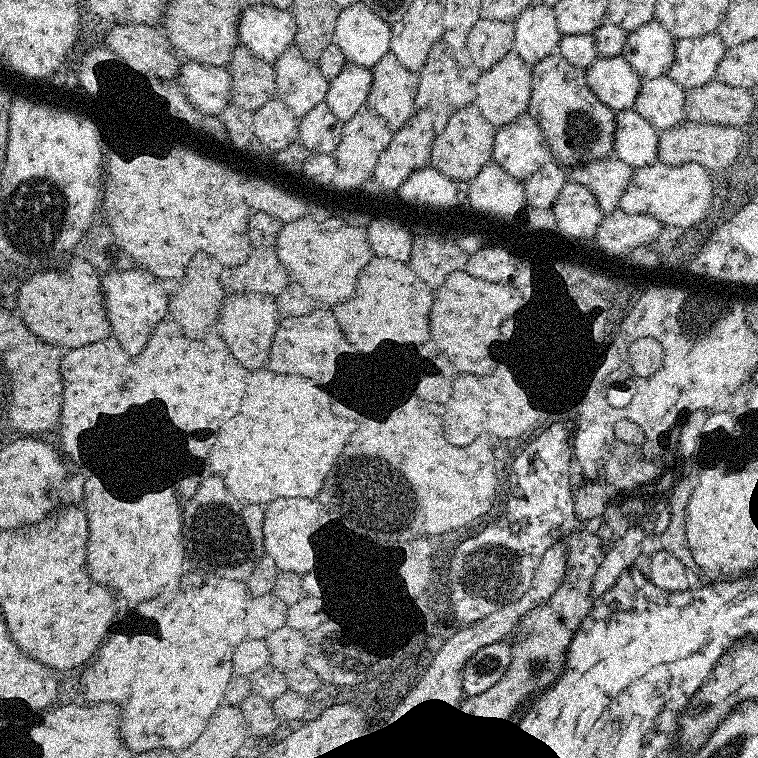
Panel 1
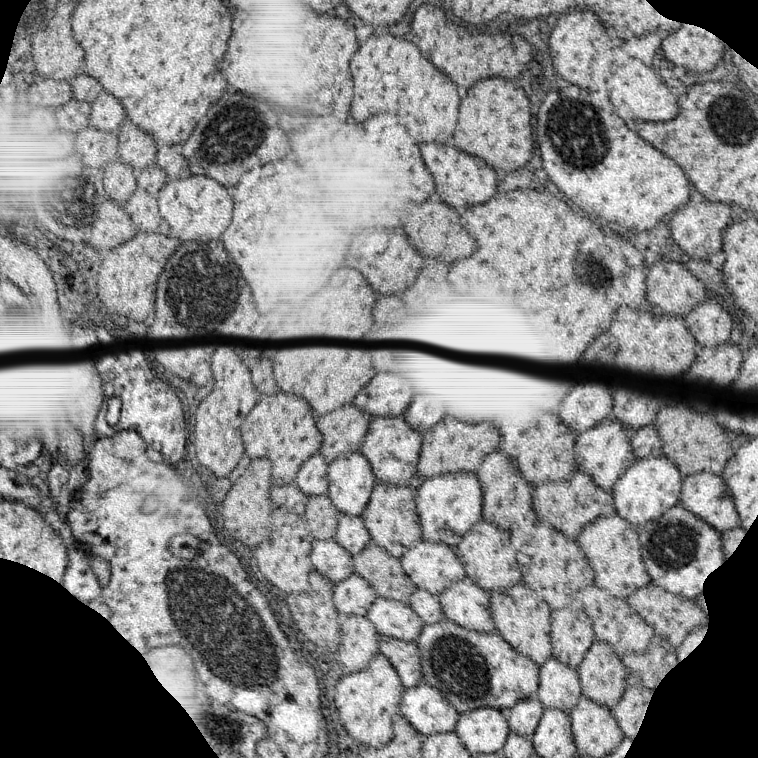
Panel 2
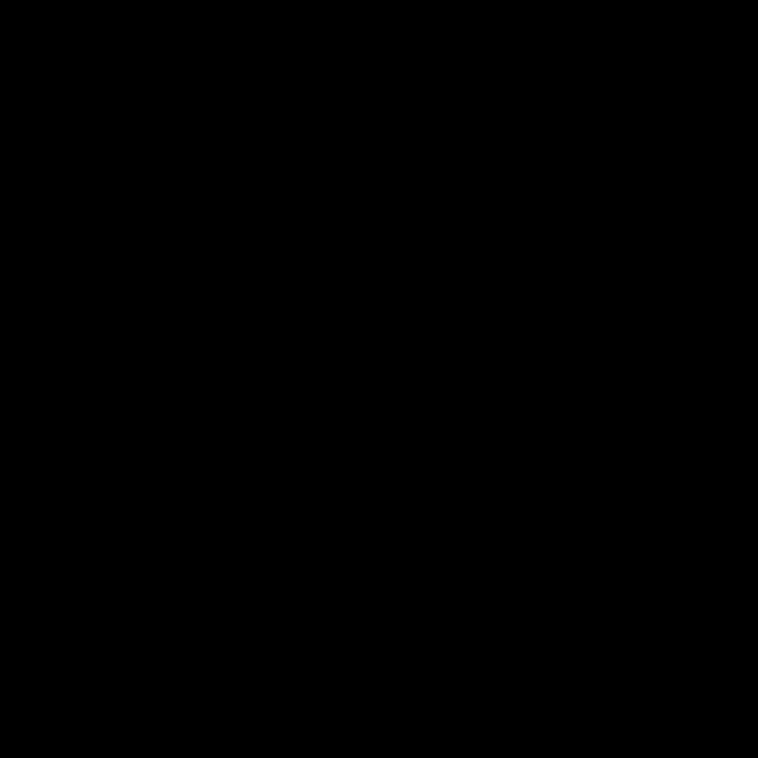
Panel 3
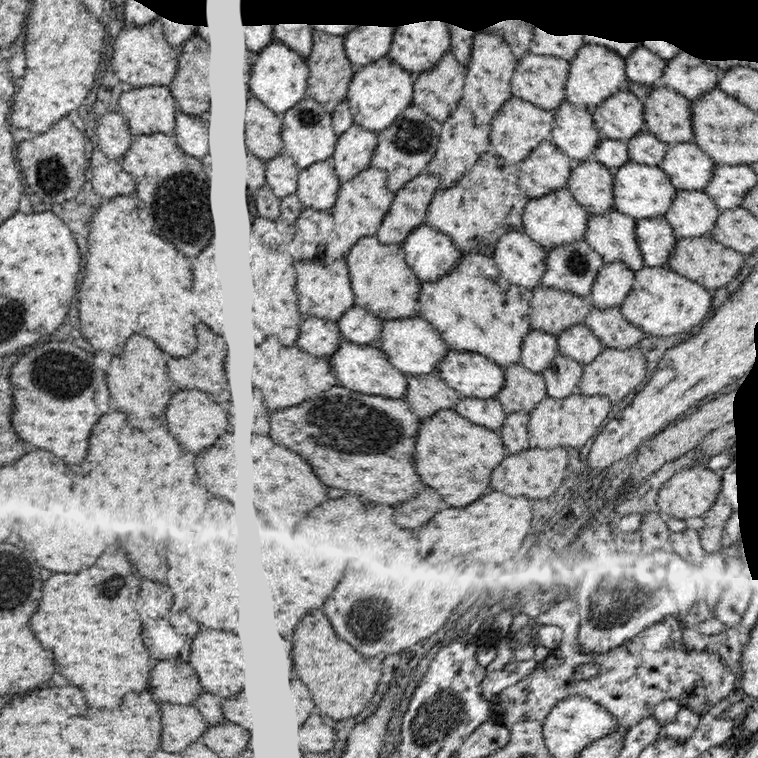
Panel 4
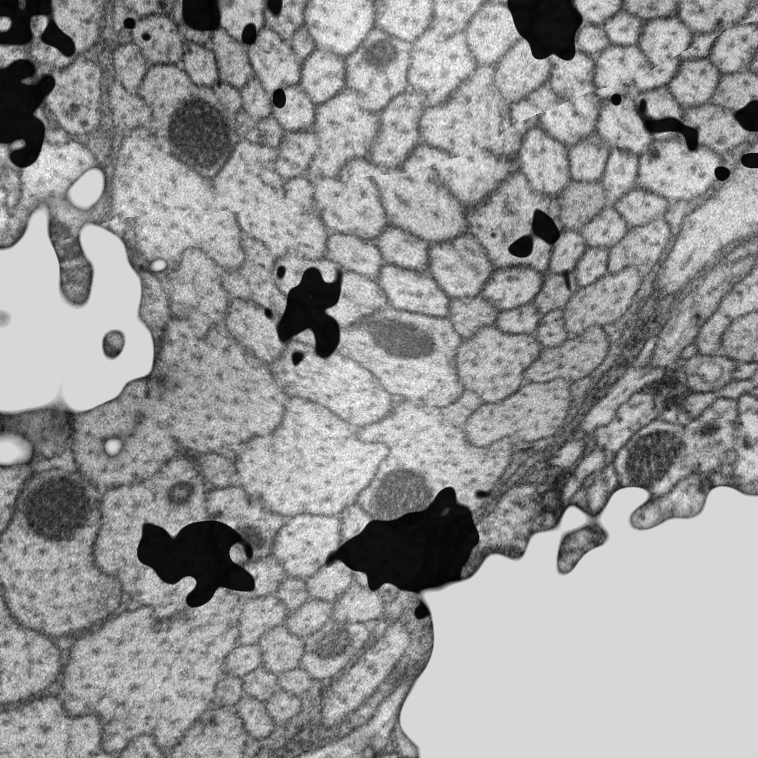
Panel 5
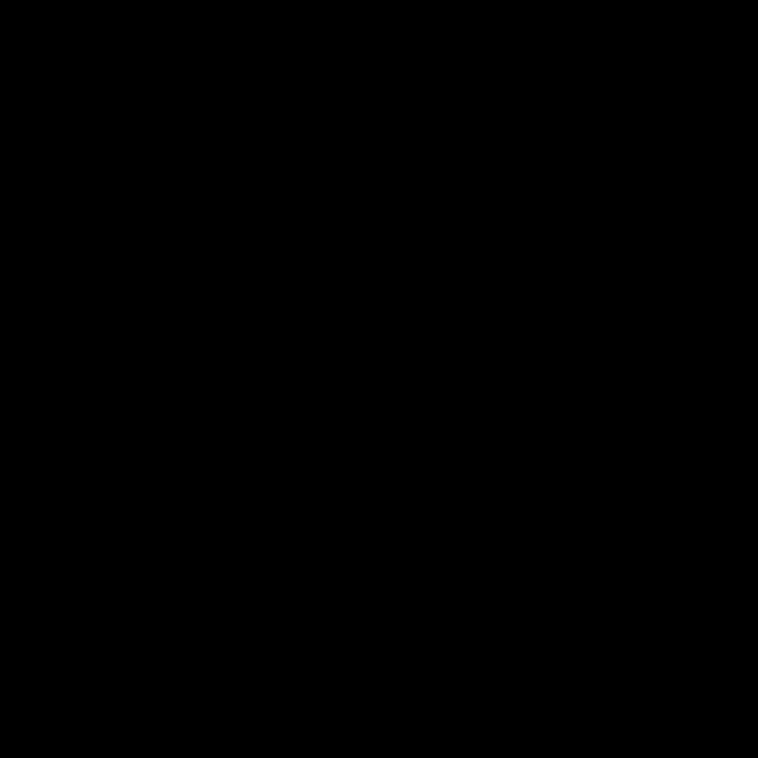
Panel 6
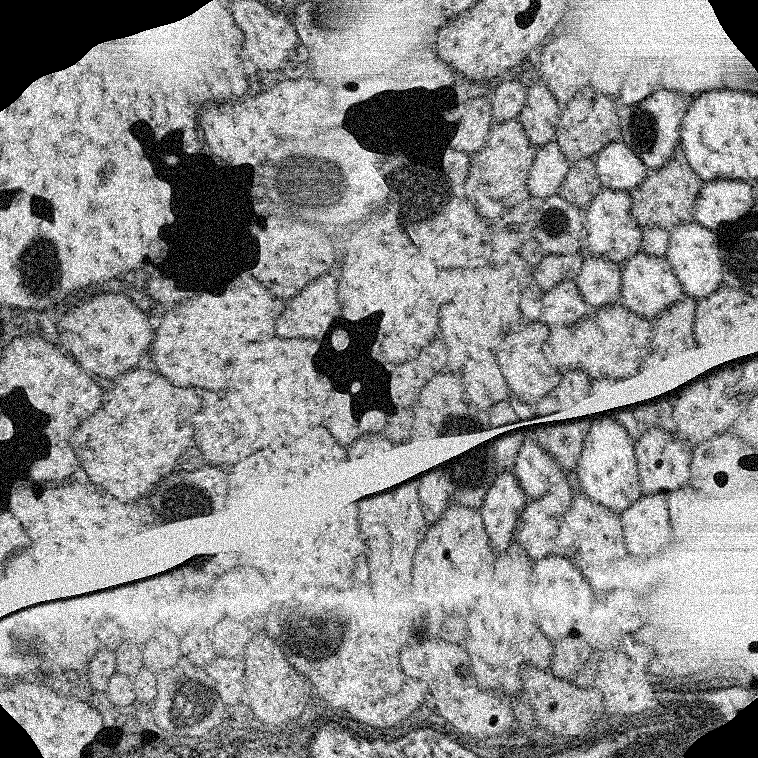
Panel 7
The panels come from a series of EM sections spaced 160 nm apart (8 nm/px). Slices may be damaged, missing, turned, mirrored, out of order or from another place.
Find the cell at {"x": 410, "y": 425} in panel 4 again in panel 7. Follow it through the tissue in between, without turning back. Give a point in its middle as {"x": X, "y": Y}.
{"x": 455, "y": 564}

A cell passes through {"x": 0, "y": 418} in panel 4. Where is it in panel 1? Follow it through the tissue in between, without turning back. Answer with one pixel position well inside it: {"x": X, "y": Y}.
{"x": 69, "y": 310}

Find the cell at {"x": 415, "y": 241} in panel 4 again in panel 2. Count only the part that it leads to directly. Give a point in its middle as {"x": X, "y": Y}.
{"x": 445, "y": 506}

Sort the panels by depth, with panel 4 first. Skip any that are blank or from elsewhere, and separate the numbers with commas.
4, 5, 1, 2, 7

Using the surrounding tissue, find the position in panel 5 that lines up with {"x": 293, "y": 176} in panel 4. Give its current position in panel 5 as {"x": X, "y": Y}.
{"x": 258, "y": 94}

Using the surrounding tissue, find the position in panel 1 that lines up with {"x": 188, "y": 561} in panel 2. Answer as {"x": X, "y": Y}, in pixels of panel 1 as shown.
{"x": 665, "y": 358}

